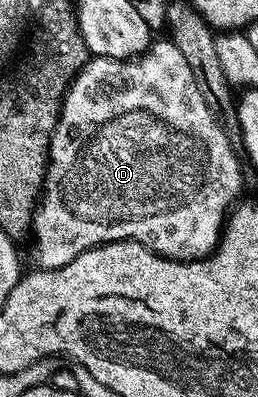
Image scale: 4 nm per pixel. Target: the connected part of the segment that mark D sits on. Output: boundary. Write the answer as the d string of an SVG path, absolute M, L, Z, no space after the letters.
M153 40L151 46L139 57L130 57L127 61L117 57L92 57L69 85L64 101L60 104L60 117L52 132L42 200L32 214L30 242L32 241L33 247L36 248L35 264L41 269L61 269L66 267L66 263L70 263L70 259L78 259L82 251L111 241L136 241L157 253L159 257L168 257L172 261L196 261L200 257L207 257L219 243L220 234L224 232L224 222L234 202L241 196L240 169L236 166L236 155L238 157L237 150L228 141L217 116L204 100L200 85L195 81L194 71L172 40Z

